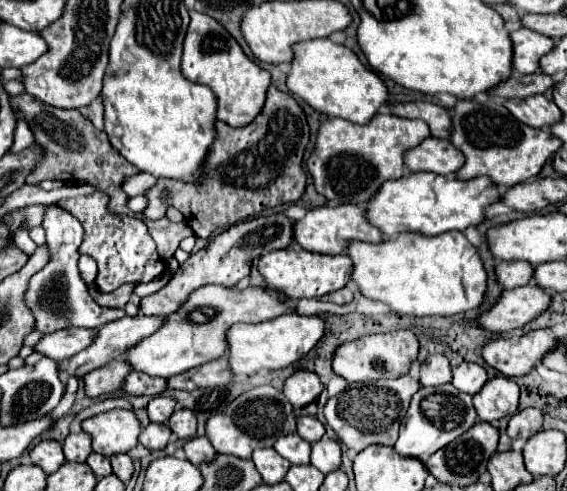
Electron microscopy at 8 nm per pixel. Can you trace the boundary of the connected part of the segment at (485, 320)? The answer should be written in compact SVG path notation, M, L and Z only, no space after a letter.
M531 283L525 287L515 287L503 291L497 305L479 317L479 323L485 325L491 333L503 333L521 329L527 323L535 321L551 305L551 293Z

